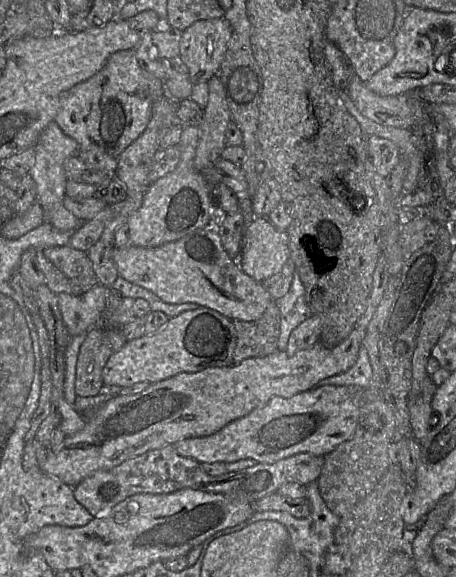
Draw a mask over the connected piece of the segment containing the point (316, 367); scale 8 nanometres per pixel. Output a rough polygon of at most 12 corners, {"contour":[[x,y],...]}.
{"contour":[[365,332],[116,396],[41,471],[75,487],[347,371]]}

